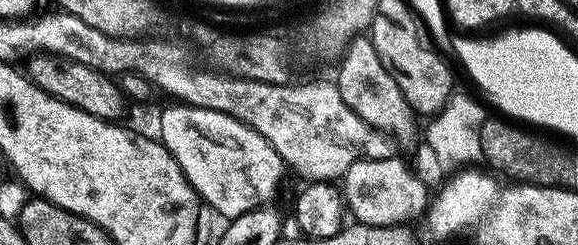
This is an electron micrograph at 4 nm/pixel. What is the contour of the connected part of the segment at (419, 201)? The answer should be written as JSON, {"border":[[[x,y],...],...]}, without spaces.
{"border":[[[400,157],[387,160],[371,160],[360,158],[343,175],[343,197],[348,213],[358,223],[375,226],[405,226],[412,218],[424,215],[429,209],[431,190],[425,187],[425,182],[409,170]]]}

